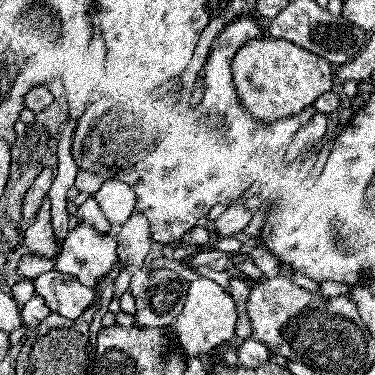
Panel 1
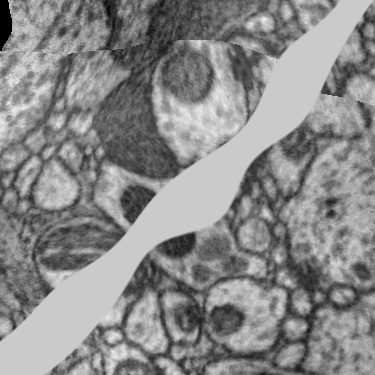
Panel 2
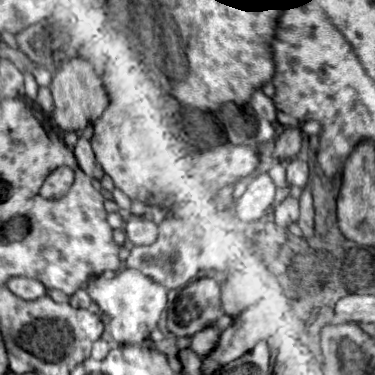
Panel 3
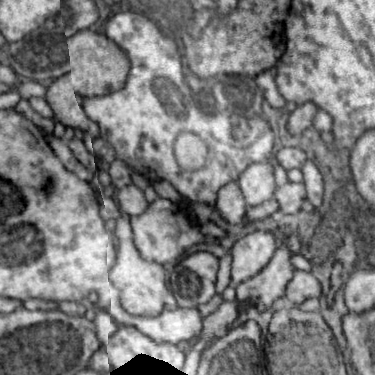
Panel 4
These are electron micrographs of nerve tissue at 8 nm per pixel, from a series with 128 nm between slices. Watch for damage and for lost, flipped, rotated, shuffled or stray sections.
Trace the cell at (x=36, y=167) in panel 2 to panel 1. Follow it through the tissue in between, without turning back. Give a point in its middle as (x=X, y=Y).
(x=89, y=213)

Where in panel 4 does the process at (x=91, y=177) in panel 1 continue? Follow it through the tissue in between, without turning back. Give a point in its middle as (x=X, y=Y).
(x=291, y=159)

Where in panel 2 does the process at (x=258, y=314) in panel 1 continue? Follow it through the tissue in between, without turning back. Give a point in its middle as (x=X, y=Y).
(x=367, y=356)

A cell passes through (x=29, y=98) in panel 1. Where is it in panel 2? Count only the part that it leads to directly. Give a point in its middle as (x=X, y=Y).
(x=72, y=156)

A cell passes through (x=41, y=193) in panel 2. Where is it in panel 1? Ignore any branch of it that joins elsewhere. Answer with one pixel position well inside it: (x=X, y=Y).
(x=115, y=199)

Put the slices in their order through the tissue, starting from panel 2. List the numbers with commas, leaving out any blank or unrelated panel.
2, 3, 4, 1

